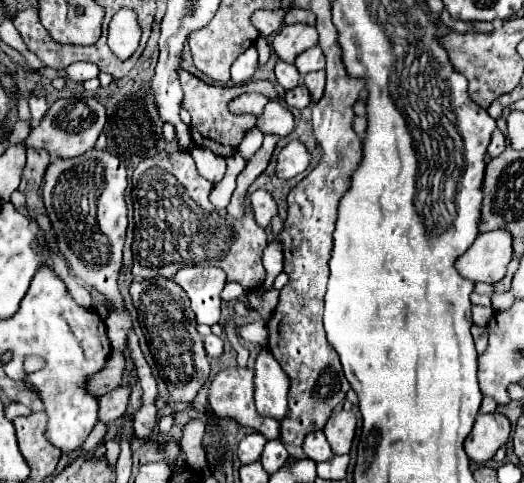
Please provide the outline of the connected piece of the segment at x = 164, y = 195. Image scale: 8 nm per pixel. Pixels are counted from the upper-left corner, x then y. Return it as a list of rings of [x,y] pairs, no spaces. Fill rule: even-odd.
[[[163,152],[137,166],[131,192],[135,208],[133,278],[173,278],[181,266],[219,266],[225,270],[227,280],[243,284],[245,292],[261,288],[265,280],[265,268],[261,264],[267,246],[265,230],[257,226],[249,206],[243,220],[233,220],[225,210],[213,208],[209,192],[211,184],[197,172],[189,152]],[[169,174],[185,192],[169,192]]]

